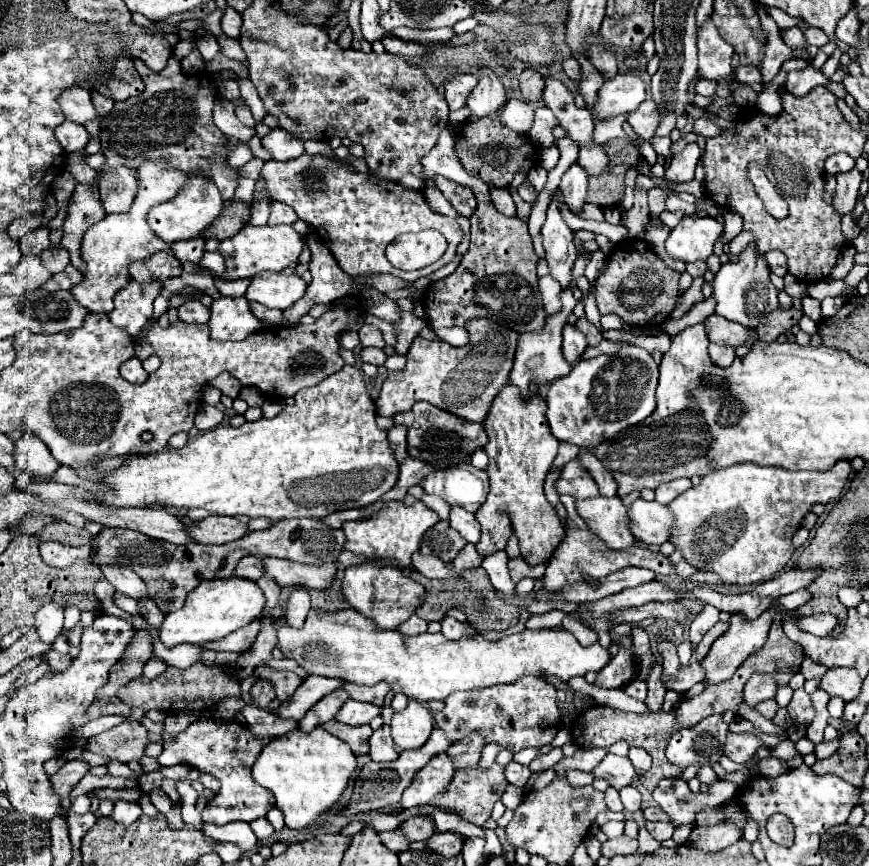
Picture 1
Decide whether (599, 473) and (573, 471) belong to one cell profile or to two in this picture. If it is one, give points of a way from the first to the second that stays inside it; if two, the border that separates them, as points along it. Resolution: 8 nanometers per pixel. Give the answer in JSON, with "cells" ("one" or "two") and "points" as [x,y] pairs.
{"cells":"two","points":[[577,459],[579,459],[579,461],[590,471],[592,478],[594,478],[596,484],[598,485],[601,495]]}

